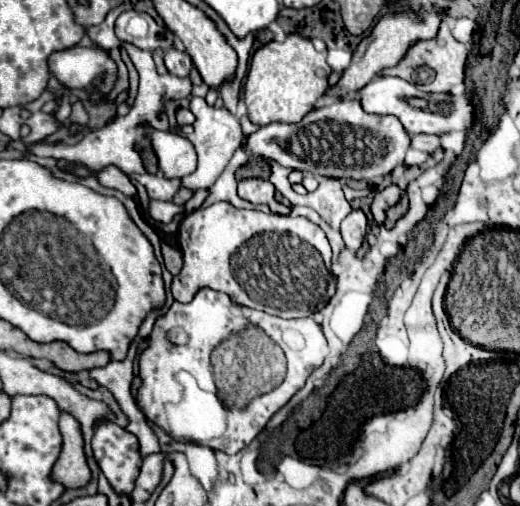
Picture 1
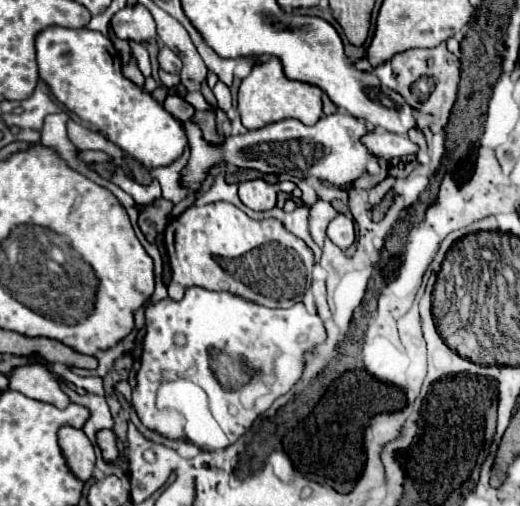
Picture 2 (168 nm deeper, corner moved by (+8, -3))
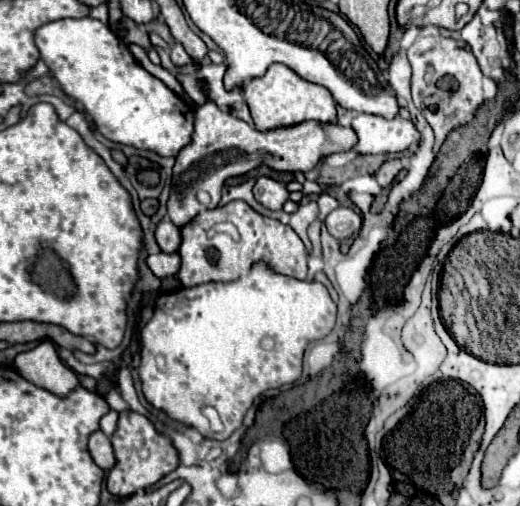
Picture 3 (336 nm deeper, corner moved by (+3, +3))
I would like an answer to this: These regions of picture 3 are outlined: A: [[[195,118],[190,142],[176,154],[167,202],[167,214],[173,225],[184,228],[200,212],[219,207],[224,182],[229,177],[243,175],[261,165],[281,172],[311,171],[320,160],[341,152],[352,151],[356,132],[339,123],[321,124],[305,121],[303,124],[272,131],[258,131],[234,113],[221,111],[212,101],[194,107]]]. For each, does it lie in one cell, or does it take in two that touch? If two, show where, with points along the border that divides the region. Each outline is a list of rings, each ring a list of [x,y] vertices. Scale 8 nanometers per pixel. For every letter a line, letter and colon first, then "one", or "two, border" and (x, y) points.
A: one

